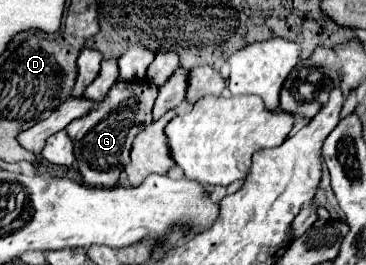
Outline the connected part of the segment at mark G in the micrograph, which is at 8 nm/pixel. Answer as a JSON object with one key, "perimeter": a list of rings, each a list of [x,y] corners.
{"perimeter":[[[114,84],[106,100],[96,104],[86,116],[66,126],[74,142],[74,156],[78,170],[90,186],[116,186],[122,168],[128,164],[128,154],[134,138],[140,134],[142,124],[152,122],[152,106],[158,90],[150,84]]]}

